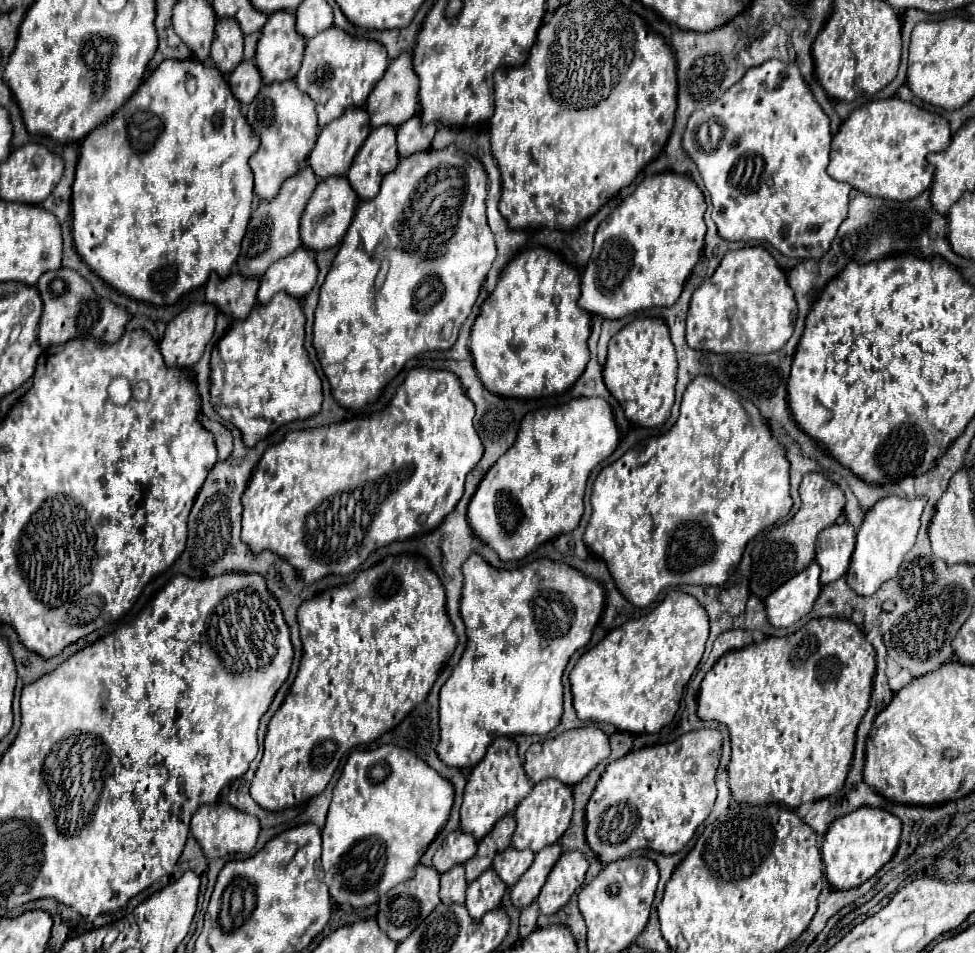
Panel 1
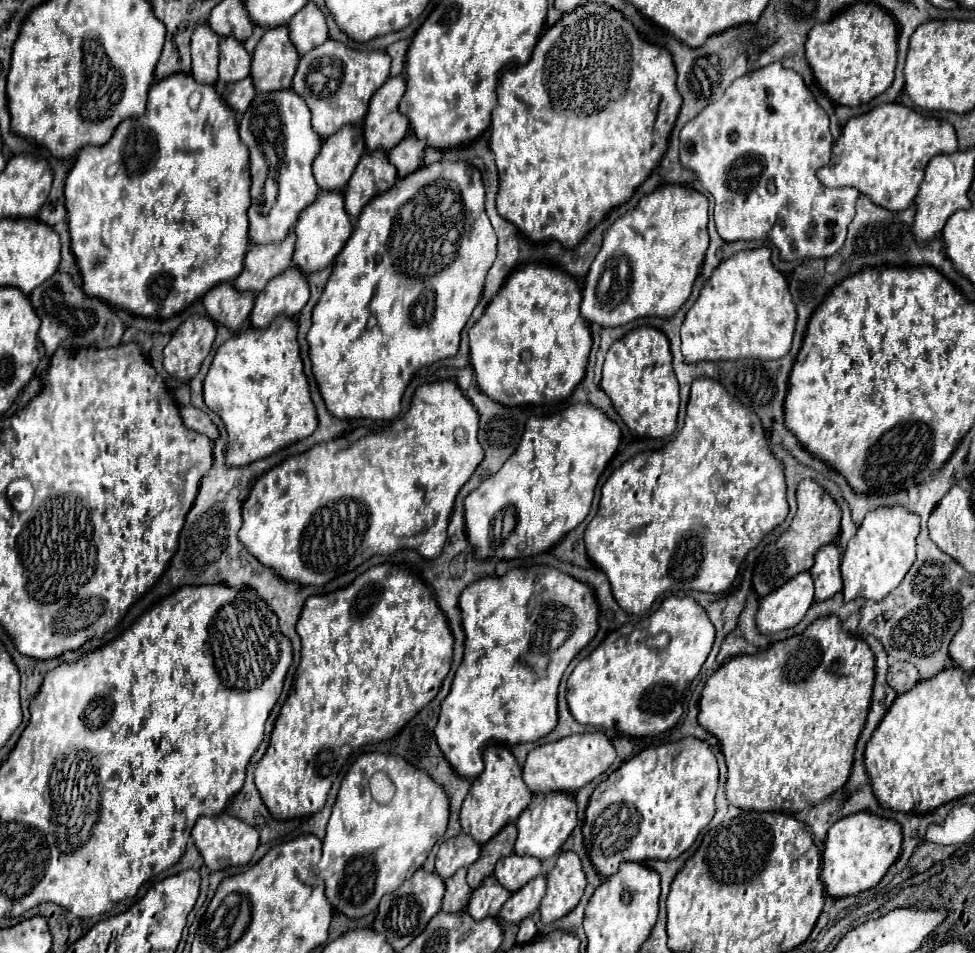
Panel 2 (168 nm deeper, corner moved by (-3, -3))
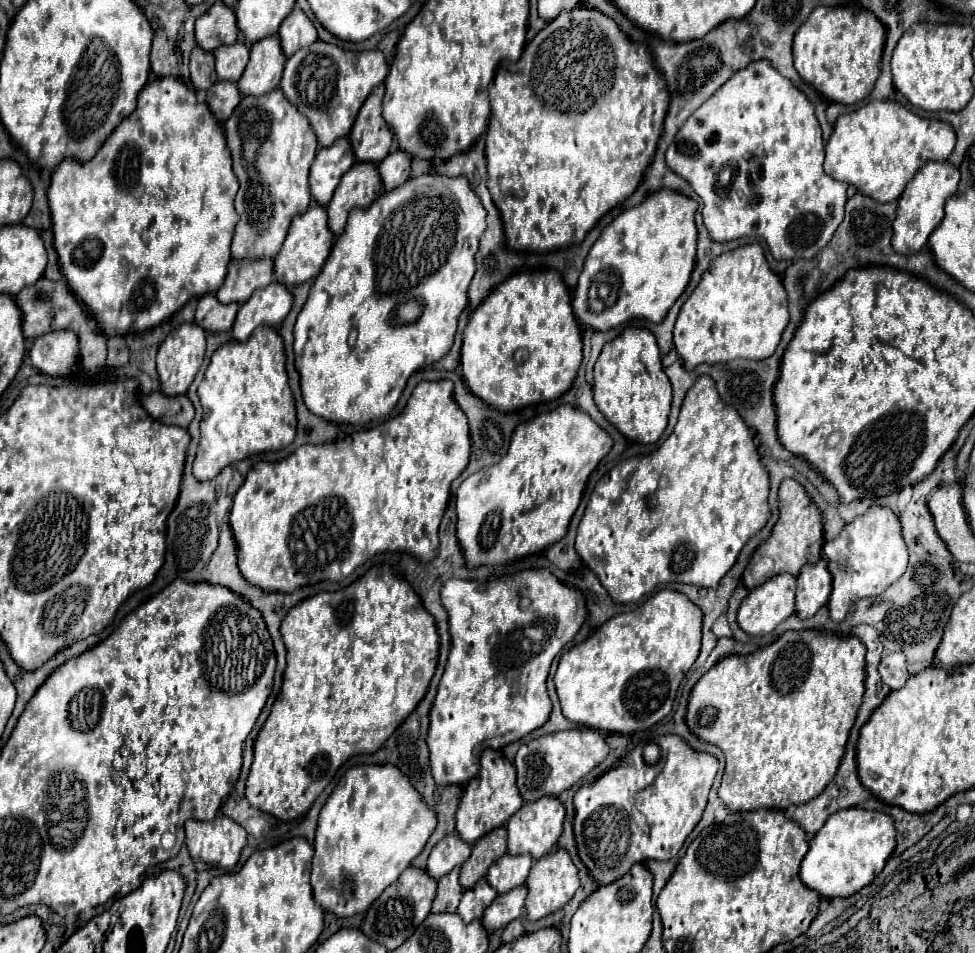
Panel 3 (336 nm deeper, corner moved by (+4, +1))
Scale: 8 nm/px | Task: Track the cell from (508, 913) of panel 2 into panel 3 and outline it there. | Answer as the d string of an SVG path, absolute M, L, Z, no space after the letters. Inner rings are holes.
M521 885L517 889L511 889L509 893L497 895L497 899L485 909L483 915L483 925L487 931L503 929L507 923L517 919L525 907L525 897L527 897L527 885Z

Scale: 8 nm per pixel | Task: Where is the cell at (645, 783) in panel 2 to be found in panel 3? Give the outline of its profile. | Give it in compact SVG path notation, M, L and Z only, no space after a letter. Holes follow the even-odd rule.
M679 735L657 737L661 749L661 759L655 765L643 761L643 747L635 747L627 757L619 761L617 767L603 773L593 783L585 783L573 797L575 803L575 841L581 861L587 865L591 877L599 885L607 885L621 875L625 875L633 863L643 863L649 859L667 861L679 853L685 839L693 827L701 821L701 815L707 805L707 795L713 785L715 773L719 769L717 759L711 753L695 751Z

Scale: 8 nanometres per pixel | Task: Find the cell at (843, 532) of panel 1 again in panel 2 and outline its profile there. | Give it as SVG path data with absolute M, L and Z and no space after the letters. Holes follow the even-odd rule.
M830 543L824 545L816 553L816 563L810 569L814 579L814 601L824 601L842 591L842 575L840 575L840 549Z

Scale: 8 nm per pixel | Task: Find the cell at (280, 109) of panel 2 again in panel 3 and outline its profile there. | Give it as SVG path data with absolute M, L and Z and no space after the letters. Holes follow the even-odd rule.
M281 89L259 99L243 97L223 127L233 155L233 169L241 183L235 197L241 219L233 235L231 255L233 259L275 257L287 237L291 217L307 211L311 203L307 177L317 153L317 137L309 121L293 109Z

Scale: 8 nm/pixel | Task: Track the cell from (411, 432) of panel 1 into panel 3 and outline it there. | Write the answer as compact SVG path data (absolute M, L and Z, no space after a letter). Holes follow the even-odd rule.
M445 379L445 381L421 381L413 389L409 403L397 417L393 417L369 431L357 431L357 433L347 435L345 439L329 441L329 443L321 443L321 445L303 445L293 455L289 455L287 459L283 459L279 463L269 463L269 461L255 463L251 467L251 471L247 473L243 485L239 487L235 501L233 501L233 509L231 509L231 529L235 535L237 547L239 547L241 575L249 583L261 587L263 591L289 593L301 585L313 585L313 583L319 583L325 579L341 581L349 573L353 573L361 563L365 563L371 555L385 553L385 551L405 551L405 553L415 555L421 561L431 561L435 557L437 543L439 543L437 529L439 529L439 523L447 509L449 487L451 487L453 479L457 479L463 473L463 469L467 467L469 451L471 451L471 439L469 439L467 419L465 419L465 413L461 411L461 407L457 407L457 403L453 399L453 383Z

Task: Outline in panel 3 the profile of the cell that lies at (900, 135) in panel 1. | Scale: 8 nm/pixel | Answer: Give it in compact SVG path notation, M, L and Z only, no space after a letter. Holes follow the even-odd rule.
M869 101L861 109L853 113L845 113L837 119L833 127L833 135L825 145L823 167L825 173L831 175L835 181L851 183L863 195L869 195L879 203L891 203L901 197L903 189L925 161L947 161L953 147L955 147L955 129L949 123L919 117L897 101Z

